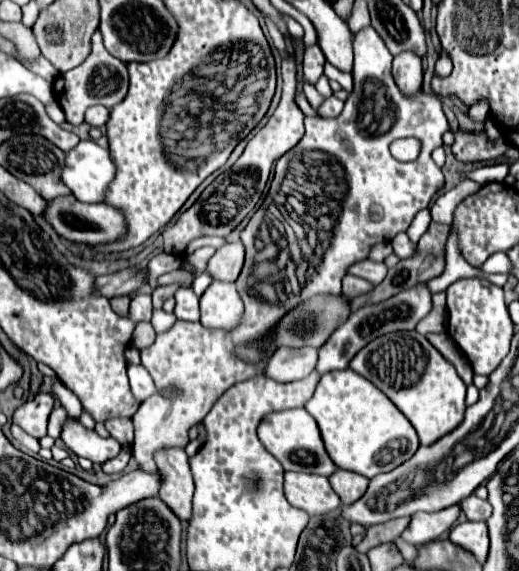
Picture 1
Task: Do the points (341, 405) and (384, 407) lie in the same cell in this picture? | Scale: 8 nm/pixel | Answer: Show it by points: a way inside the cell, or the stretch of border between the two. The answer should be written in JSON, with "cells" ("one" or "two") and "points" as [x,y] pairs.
{"cells":"one","points":[[354,401]]}

